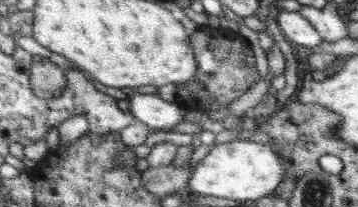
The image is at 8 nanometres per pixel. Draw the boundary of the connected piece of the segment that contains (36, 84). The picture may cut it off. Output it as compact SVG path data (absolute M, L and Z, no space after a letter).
M37 54L33 55L28 72L31 73L33 91L41 99L59 96L69 84L61 66Z

